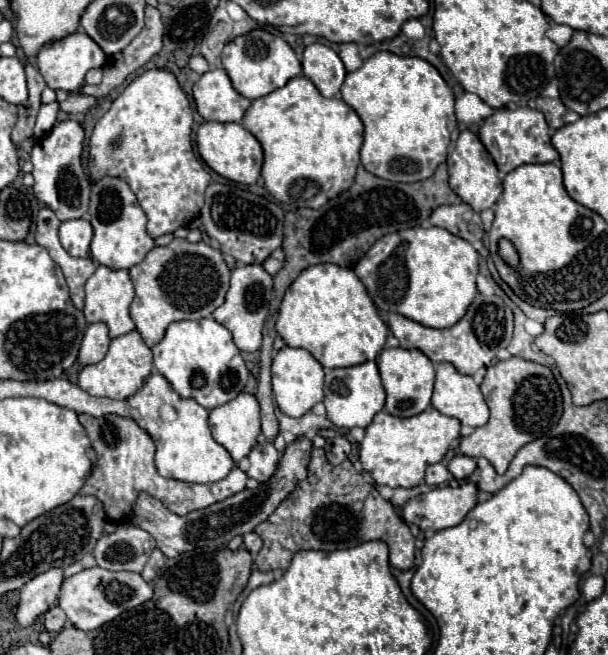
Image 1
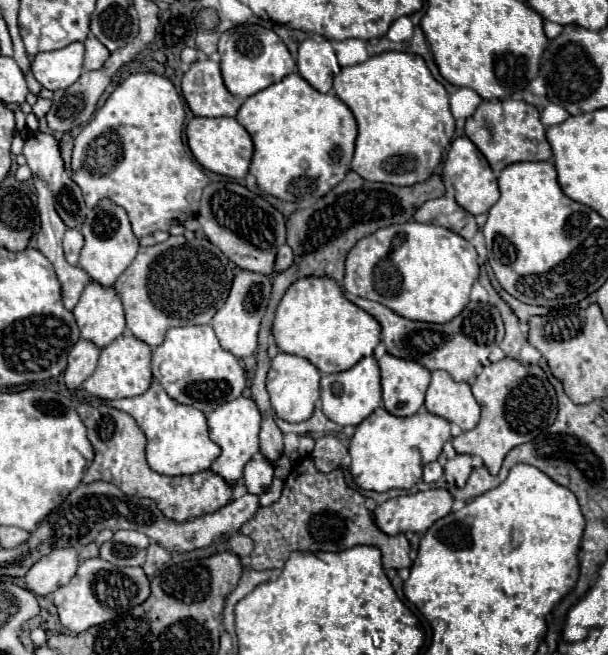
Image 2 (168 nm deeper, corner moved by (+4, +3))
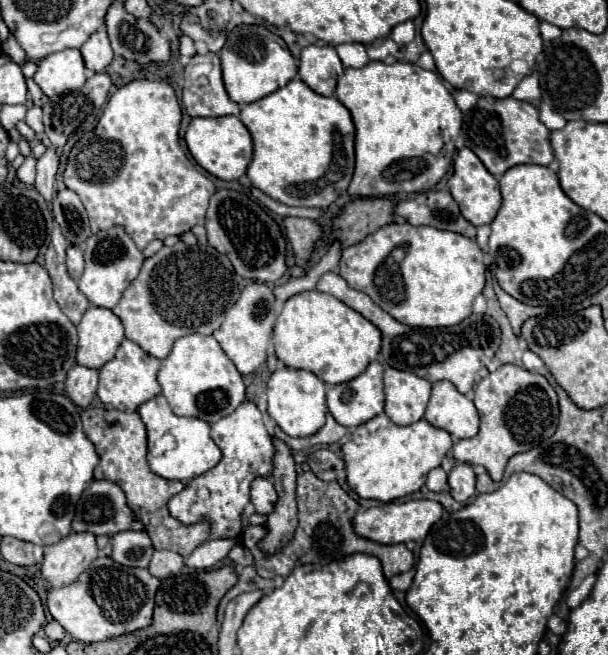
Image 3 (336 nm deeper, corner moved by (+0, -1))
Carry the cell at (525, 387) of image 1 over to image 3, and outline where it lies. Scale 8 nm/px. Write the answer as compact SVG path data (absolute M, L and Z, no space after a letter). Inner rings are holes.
M504 364L482 378L476 386L474 404L480 412L480 432L474 438L456 442L452 454L458 462L482 464L496 482L502 480L510 456L548 440L558 426L558 396L550 382L542 374L528 372L514 364Z

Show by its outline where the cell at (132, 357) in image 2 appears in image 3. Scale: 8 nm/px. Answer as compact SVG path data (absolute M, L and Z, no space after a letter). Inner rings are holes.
M124 340L110 364L104 364L100 368L100 384L98 384L98 398L106 408L116 408L122 412L134 412L142 402L158 396L160 384L156 380L156 372L160 368L160 360L144 352L138 344L132 340Z

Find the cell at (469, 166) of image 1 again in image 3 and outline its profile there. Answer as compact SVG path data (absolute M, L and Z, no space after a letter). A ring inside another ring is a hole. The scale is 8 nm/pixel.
M460 148L454 158L454 174L448 178L448 188L456 204L460 206L462 216L474 224L490 224L500 208L502 196L500 196L500 186L498 180L486 170L486 166L480 162L480 158L470 150L470 148Z

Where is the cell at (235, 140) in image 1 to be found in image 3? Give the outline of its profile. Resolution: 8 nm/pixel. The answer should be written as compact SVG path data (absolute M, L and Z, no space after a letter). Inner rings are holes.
M238 116L192 118L184 138L194 160L212 176L222 180L238 180L246 174L246 168L252 160L252 136Z

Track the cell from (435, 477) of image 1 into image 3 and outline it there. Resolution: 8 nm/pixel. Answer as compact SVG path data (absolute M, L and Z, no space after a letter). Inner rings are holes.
M434 468L430 474L428 474L428 480L426 480L426 486L428 490L432 492L442 492L448 488L448 480L446 480L446 472L442 468Z

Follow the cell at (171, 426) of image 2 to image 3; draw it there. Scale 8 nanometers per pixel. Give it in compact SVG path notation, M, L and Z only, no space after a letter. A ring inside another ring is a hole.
M162 394L140 404L136 412L140 414L140 418L148 430L148 464L154 474L158 474L166 480L180 480L186 484L186 482L194 480L196 476L208 472L210 468L214 468L220 462L222 452L210 436L210 424L204 420L198 420L198 418L176 416L170 410L170 406ZM164 436L170 436L172 444L160 444L160 438L164 438Z

